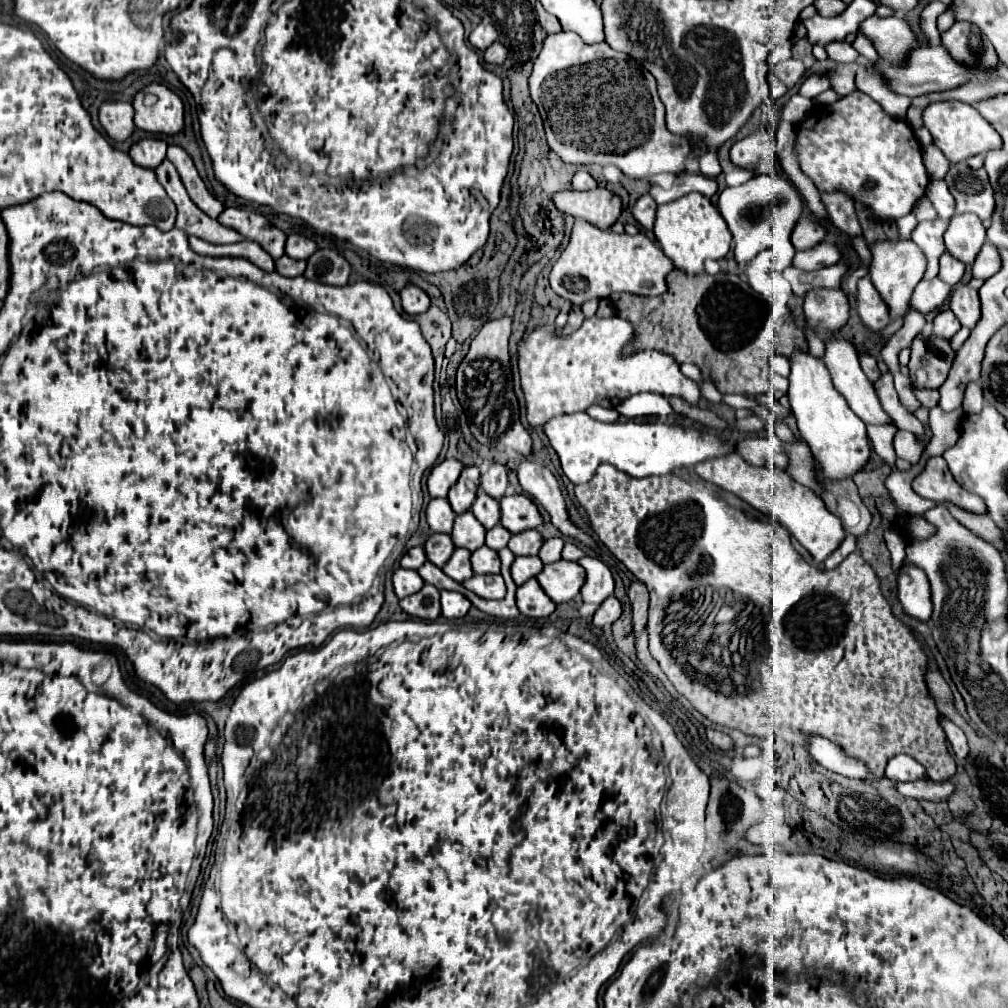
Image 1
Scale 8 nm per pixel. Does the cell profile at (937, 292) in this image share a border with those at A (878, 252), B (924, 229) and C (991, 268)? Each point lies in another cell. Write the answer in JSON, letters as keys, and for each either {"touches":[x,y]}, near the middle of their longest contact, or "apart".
{"A":{"touches":[912,294]},"B":{"touches":[930,276]},"C":"apart"}

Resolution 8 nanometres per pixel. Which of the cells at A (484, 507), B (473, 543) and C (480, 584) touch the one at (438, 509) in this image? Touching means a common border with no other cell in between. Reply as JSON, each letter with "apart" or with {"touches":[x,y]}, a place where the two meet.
{"A":"apart","B":{"touches":[453,524]},"C":"apart"}

